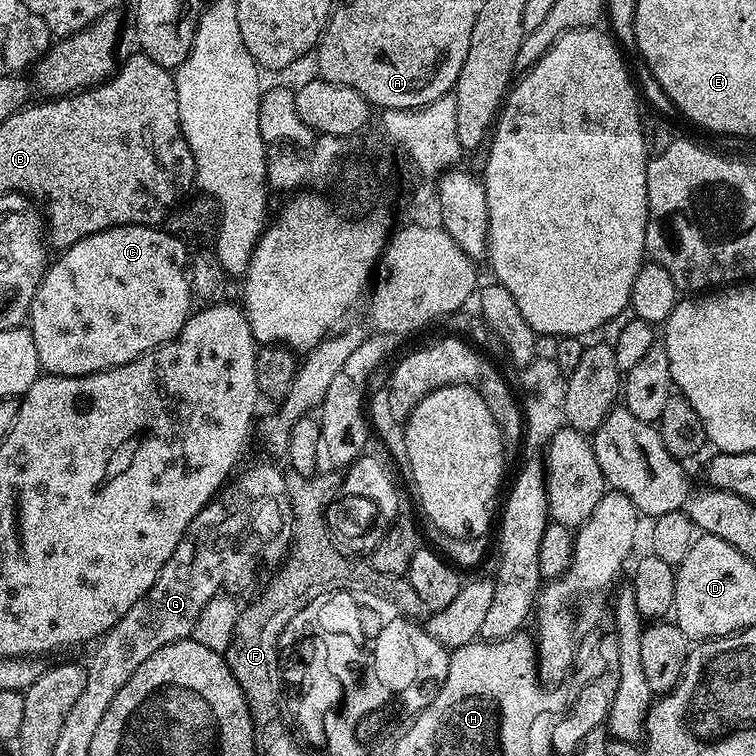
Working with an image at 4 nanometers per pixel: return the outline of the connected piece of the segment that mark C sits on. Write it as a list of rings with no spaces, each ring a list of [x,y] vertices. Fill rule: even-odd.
[[[119,224],[74,242],[57,256],[60,257],[57,260],[55,257],[49,263],[42,282],[34,294],[30,313],[30,331],[34,338],[34,346],[38,346],[40,367],[45,373],[54,376],[86,376],[89,372],[103,372],[105,368],[117,368],[123,364],[129,364],[131,360],[137,360],[139,356],[154,350],[158,345],[170,342],[180,333],[182,326],[188,321],[190,309],[194,304],[191,291],[188,288],[188,275],[185,272],[189,253],[181,240],[174,238],[169,232],[163,231],[159,227],[147,224]]]

